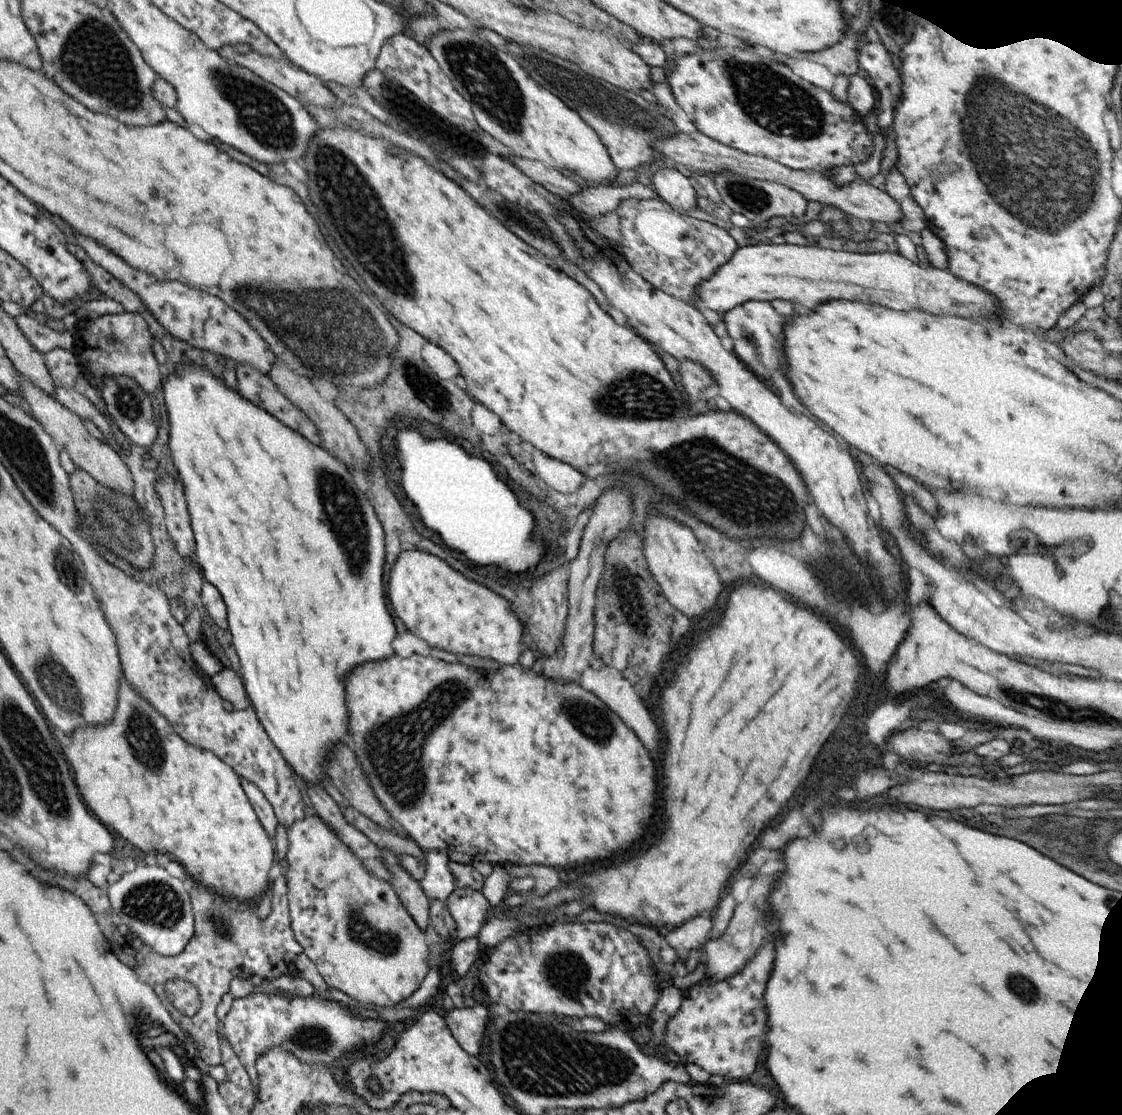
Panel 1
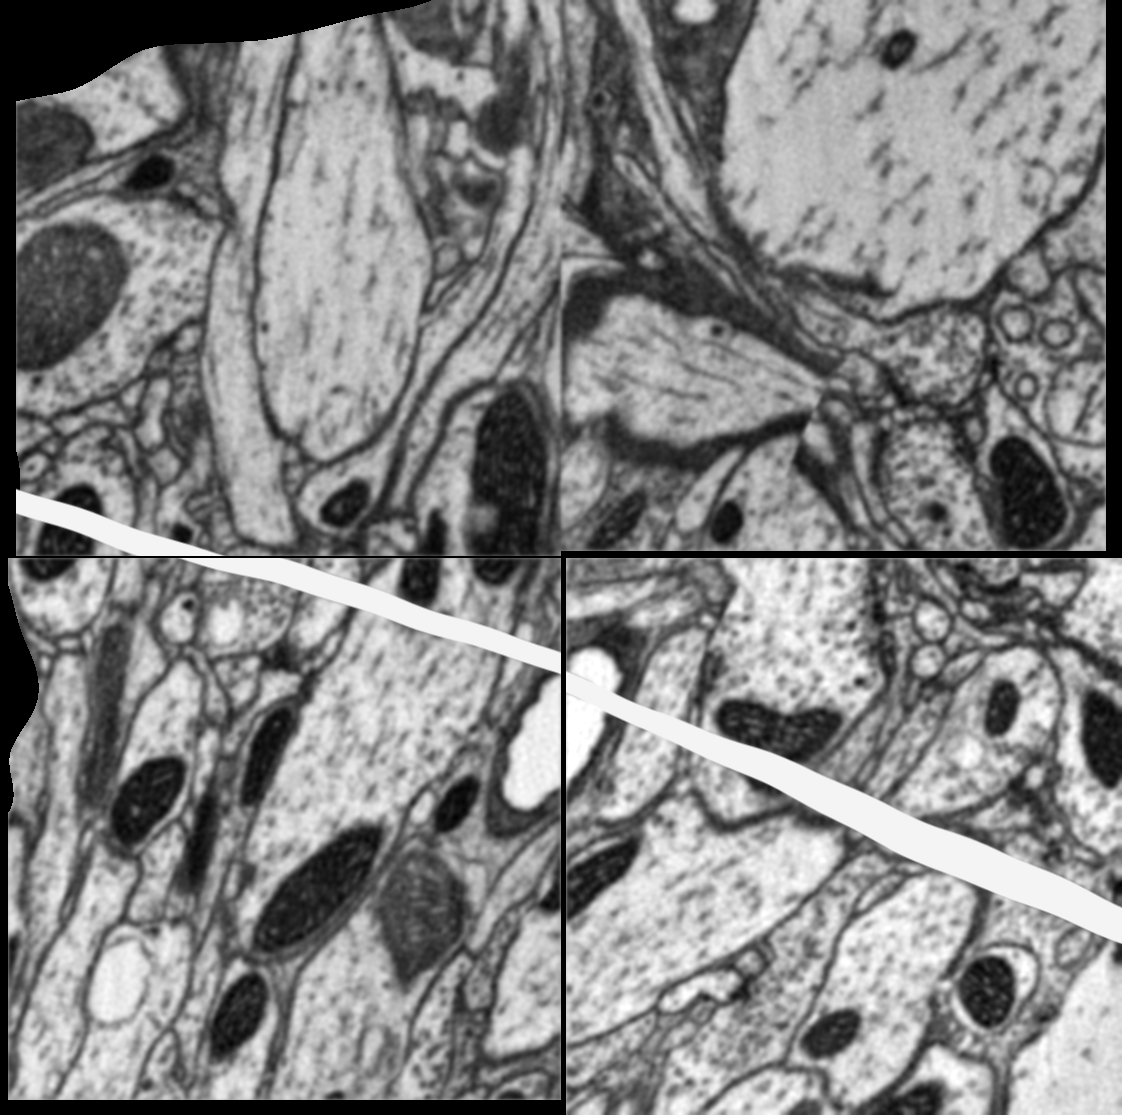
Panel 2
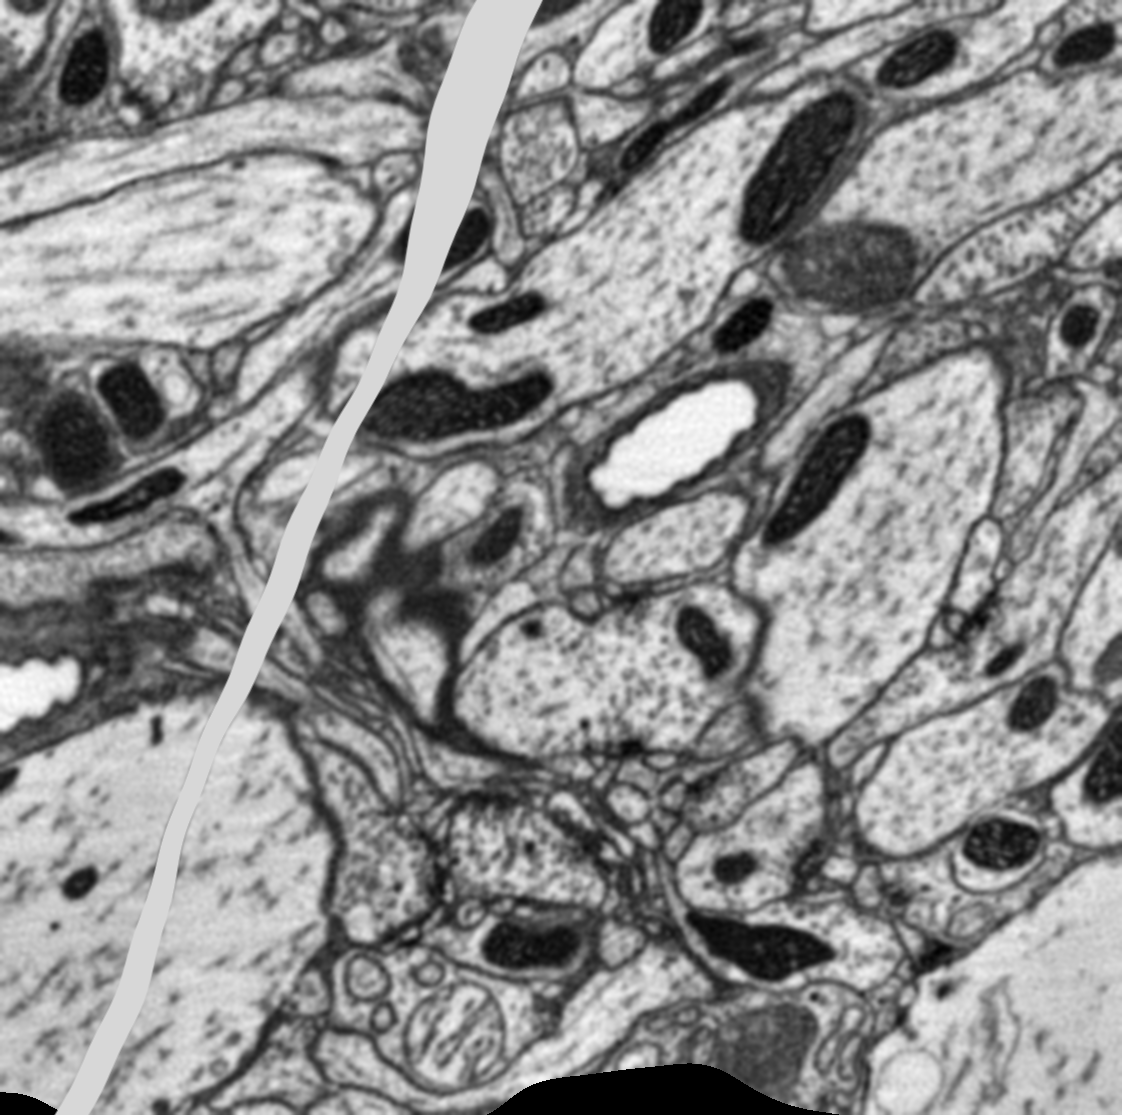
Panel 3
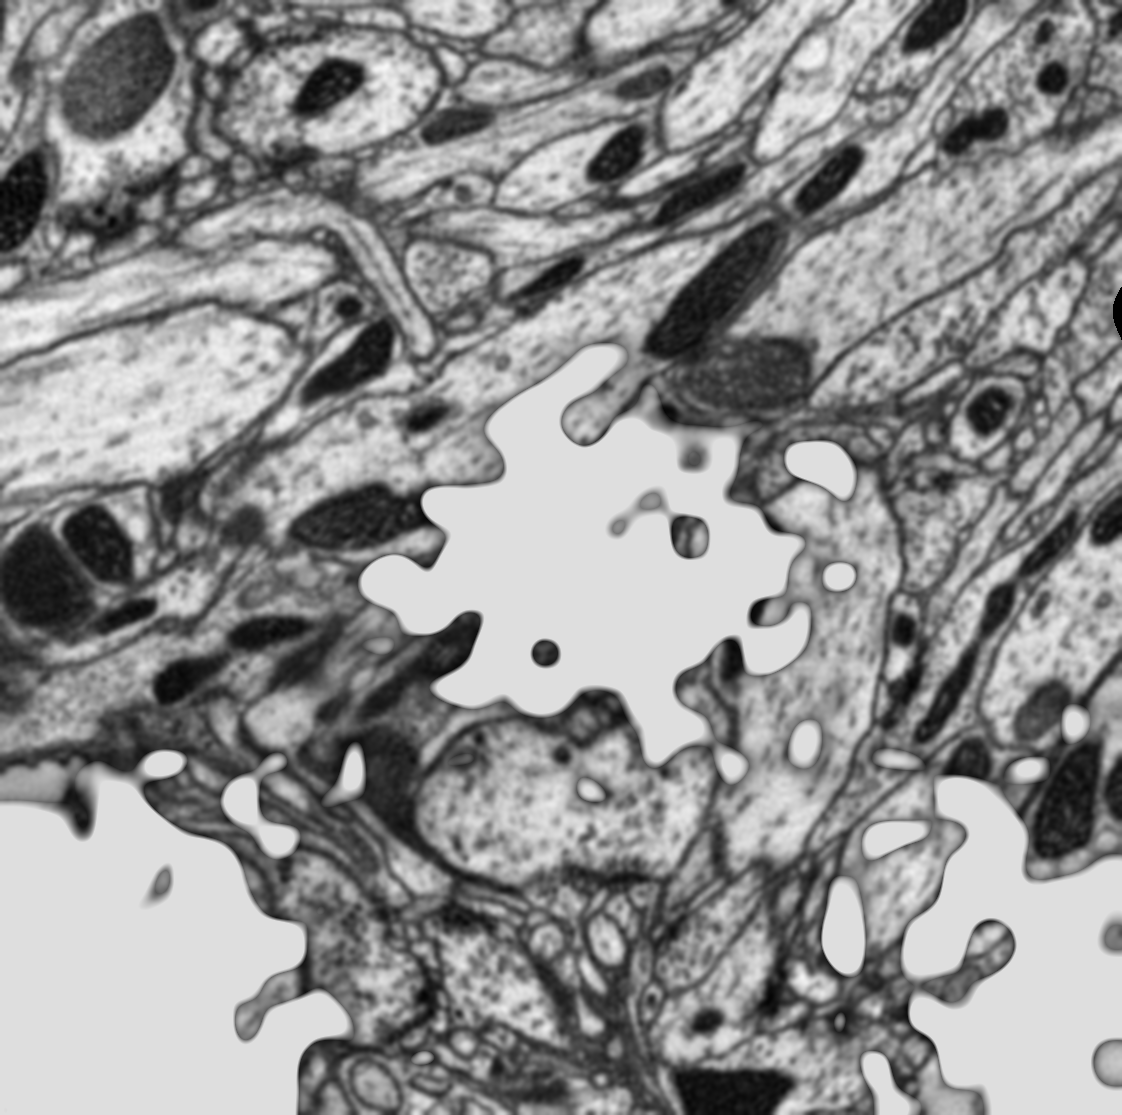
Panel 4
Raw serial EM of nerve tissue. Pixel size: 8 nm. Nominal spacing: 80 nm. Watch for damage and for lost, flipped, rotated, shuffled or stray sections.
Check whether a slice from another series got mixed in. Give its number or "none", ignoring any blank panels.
none

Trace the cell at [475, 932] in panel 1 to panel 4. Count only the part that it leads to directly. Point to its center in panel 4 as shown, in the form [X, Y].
[605, 944]

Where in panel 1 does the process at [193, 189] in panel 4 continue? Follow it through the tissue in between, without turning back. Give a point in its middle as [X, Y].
[699, 153]

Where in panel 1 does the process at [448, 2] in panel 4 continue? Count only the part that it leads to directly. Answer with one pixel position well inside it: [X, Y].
[644, 12]

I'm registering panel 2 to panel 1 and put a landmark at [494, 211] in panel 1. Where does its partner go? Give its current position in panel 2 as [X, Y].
[261, 779]

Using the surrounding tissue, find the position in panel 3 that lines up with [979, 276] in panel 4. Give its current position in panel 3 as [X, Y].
[1076, 185]

